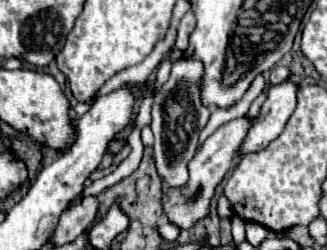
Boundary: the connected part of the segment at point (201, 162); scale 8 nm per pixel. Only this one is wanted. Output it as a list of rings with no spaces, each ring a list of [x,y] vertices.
[[[237,118],[231,120],[223,126],[219,126],[195,152],[195,156],[191,158],[191,162],[187,164],[189,170],[189,180],[187,186],[175,188],[175,190],[163,190],[163,212],[167,216],[167,220],[171,224],[175,224],[181,230],[189,230],[193,228],[197,222],[201,222],[203,218],[209,216],[211,210],[211,198],[215,194],[217,184],[223,180],[223,176],[227,174],[233,156],[237,154],[239,144],[243,142],[243,138],[247,136],[247,130],[251,126],[249,118]]]

